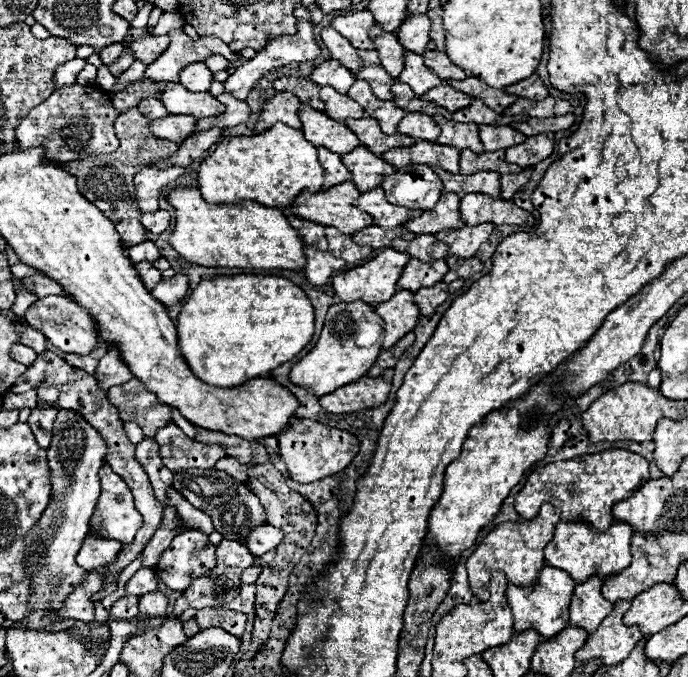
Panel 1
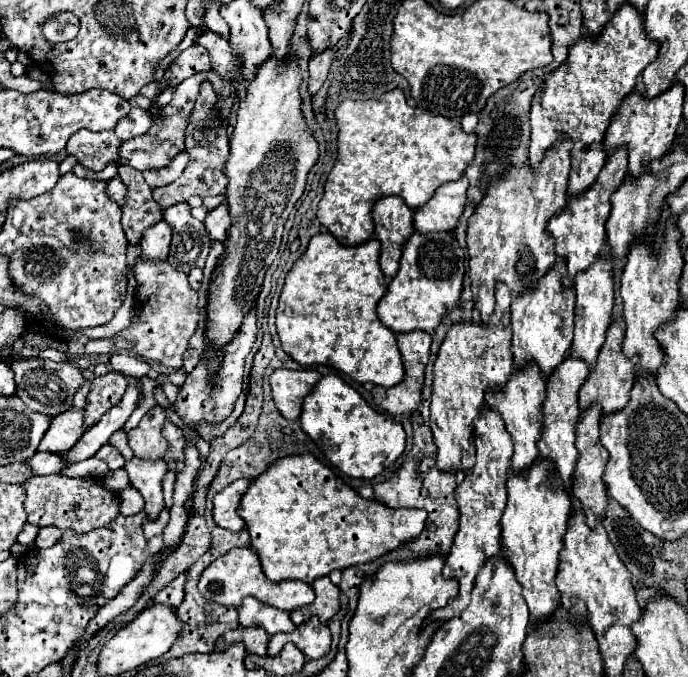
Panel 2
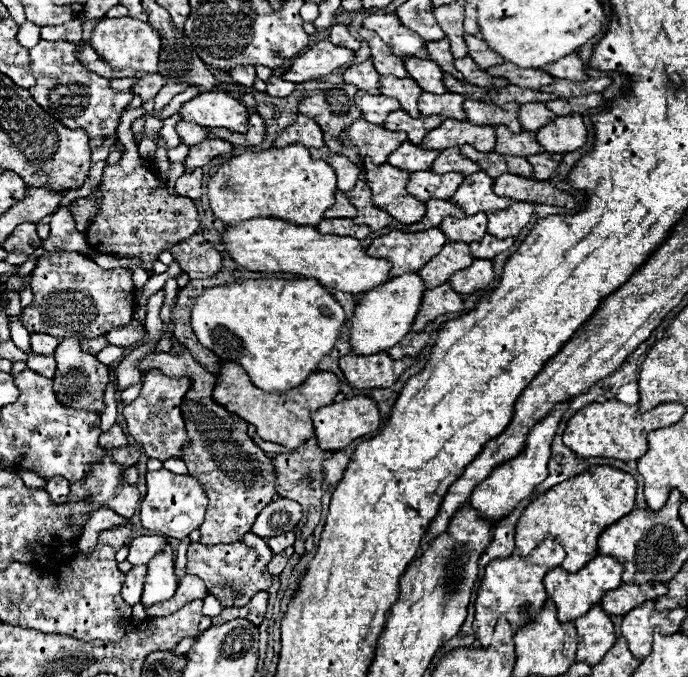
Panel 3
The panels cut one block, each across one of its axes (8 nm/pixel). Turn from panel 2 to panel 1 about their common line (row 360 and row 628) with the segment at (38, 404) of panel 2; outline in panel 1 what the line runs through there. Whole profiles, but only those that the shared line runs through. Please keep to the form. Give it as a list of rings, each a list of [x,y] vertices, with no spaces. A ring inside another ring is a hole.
[[[58,410],[52,432],[54,436],[48,448],[48,466],[50,466],[50,484],[52,484],[50,502],[46,506],[46,512],[32,528],[32,532],[24,536],[24,544],[26,544],[24,568],[26,568],[26,578],[30,580],[28,610],[30,614],[36,616],[24,616],[20,624],[16,622],[6,624],[6,626],[36,630],[36,632],[52,632],[52,628],[46,626],[64,620],[62,616],[46,614],[46,612],[64,604],[68,592],[72,592],[78,584],[84,582],[86,572],[76,564],[74,558],[82,546],[82,540],[88,536],[90,518],[100,496],[98,470],[104,464],[104,454],[106,454],[106,444],[100,438],[100,434],[72,410]]]

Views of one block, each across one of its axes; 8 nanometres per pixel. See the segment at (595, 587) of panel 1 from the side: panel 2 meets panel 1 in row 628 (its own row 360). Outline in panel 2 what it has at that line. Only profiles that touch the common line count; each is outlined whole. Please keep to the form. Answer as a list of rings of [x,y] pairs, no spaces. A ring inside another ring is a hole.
[[[598,258],[592,266],[580,272],[574,278],[576,288],[576,308],[574,308],[574,342],[570,354],[582,358],[590,368],[596,366],[596,356],[606,340],[606,330],[612,322],[612,306],[614,306],[614,280],[612,280],[612,260]]]

